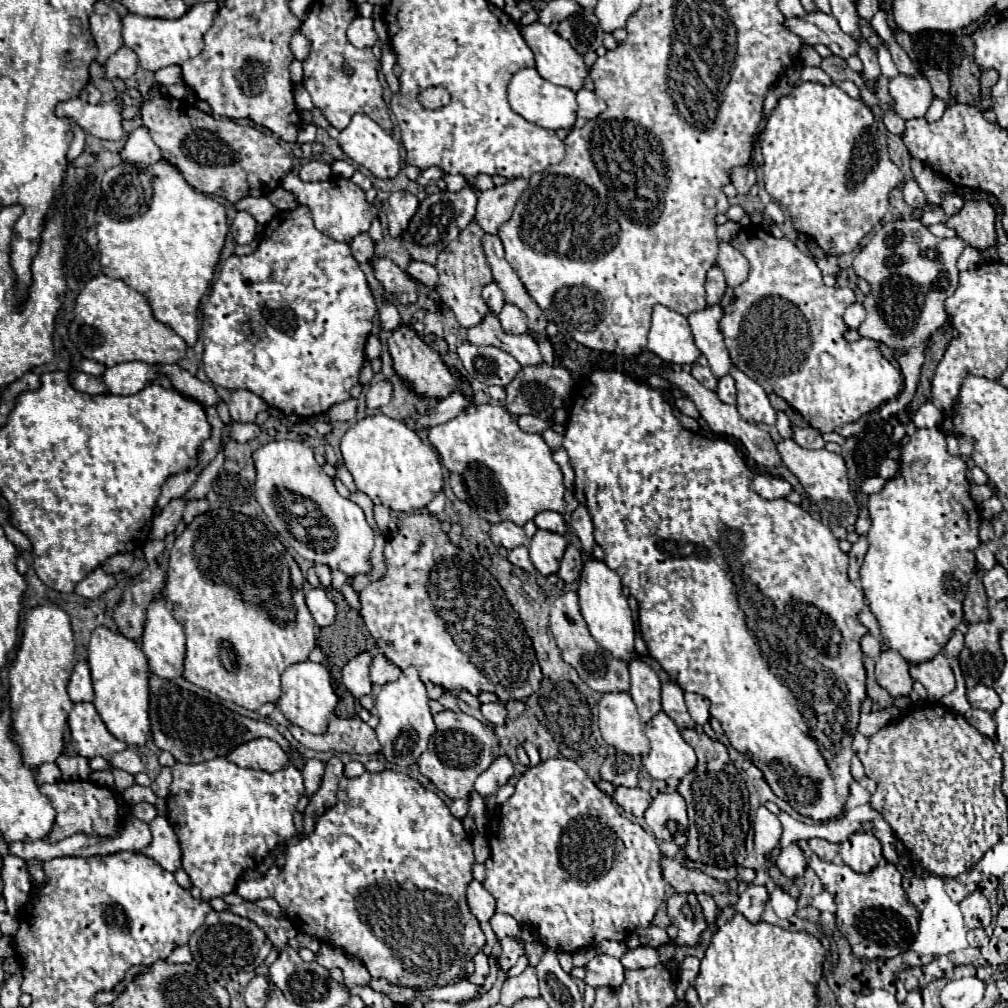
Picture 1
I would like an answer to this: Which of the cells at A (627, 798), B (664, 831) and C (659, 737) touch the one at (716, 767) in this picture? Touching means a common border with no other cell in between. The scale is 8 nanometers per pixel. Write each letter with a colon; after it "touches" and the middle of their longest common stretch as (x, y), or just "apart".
A: apart
B: touches (687, 817)
C: touches (693, 751)

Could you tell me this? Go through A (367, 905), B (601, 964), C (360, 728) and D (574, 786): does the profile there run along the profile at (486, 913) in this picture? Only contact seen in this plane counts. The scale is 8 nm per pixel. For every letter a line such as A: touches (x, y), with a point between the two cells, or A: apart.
A: touches (469, 906)
B: apart
C: apart
D: touches (491, 895)

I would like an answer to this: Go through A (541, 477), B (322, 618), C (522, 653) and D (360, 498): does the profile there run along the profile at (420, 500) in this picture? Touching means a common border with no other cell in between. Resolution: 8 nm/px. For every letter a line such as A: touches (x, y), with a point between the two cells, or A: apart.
A: touches (436, 452)
B: apart
C: touches (411, 512)
D: touches (367, 495)

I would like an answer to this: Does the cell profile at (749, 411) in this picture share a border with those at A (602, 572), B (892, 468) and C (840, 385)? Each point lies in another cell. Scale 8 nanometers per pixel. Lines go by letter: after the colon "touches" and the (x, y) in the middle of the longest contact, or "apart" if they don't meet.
A: apart
B: apart
C: touches (751, 378)

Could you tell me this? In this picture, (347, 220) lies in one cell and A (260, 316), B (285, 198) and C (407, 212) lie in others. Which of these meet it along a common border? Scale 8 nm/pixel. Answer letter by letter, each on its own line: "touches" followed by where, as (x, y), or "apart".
A: touches (318, 229)
B: touches (290, 192)
C: apart

